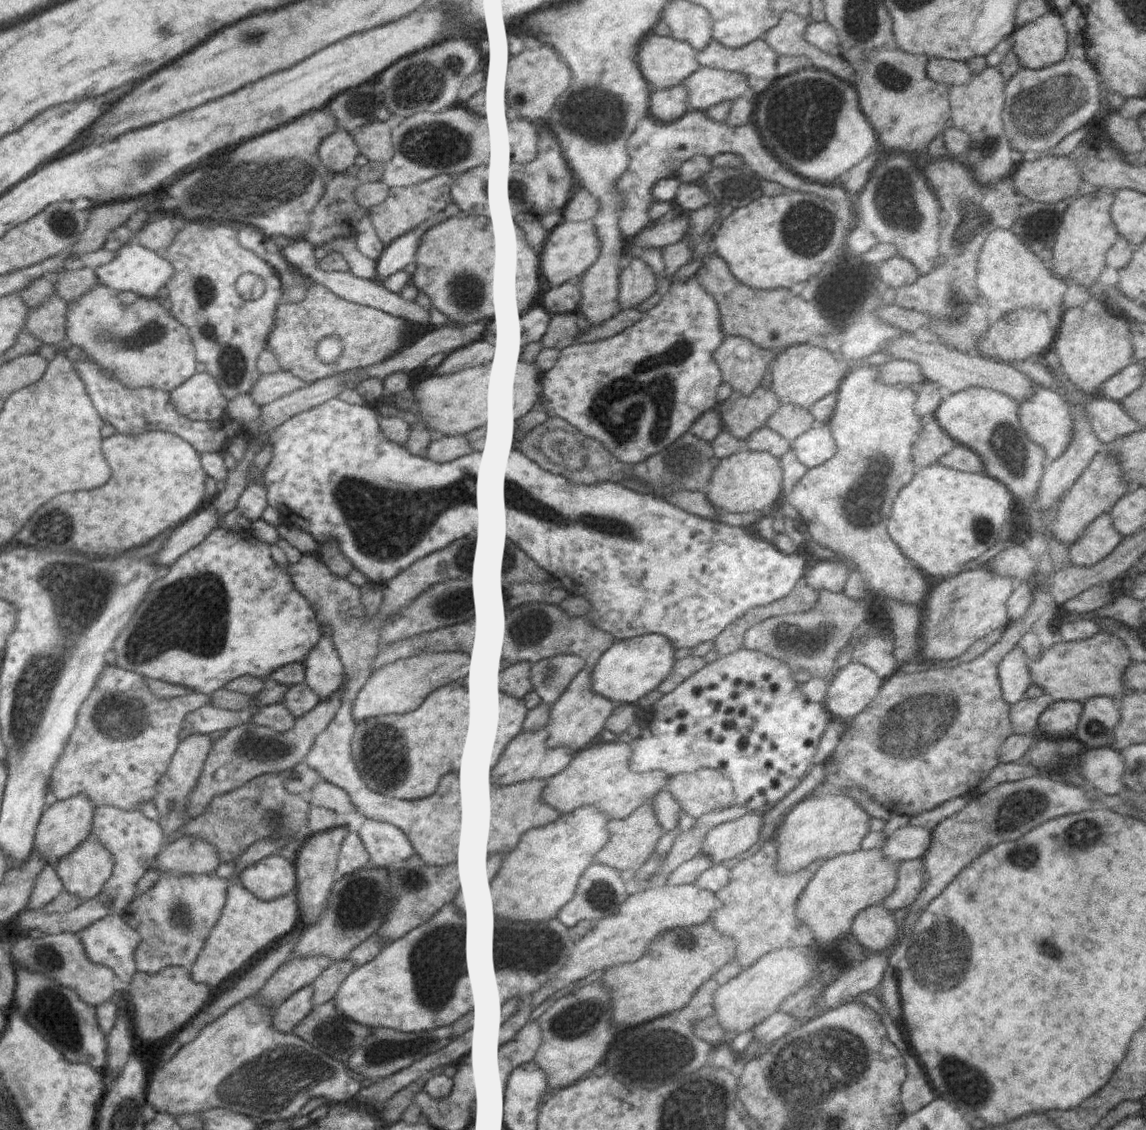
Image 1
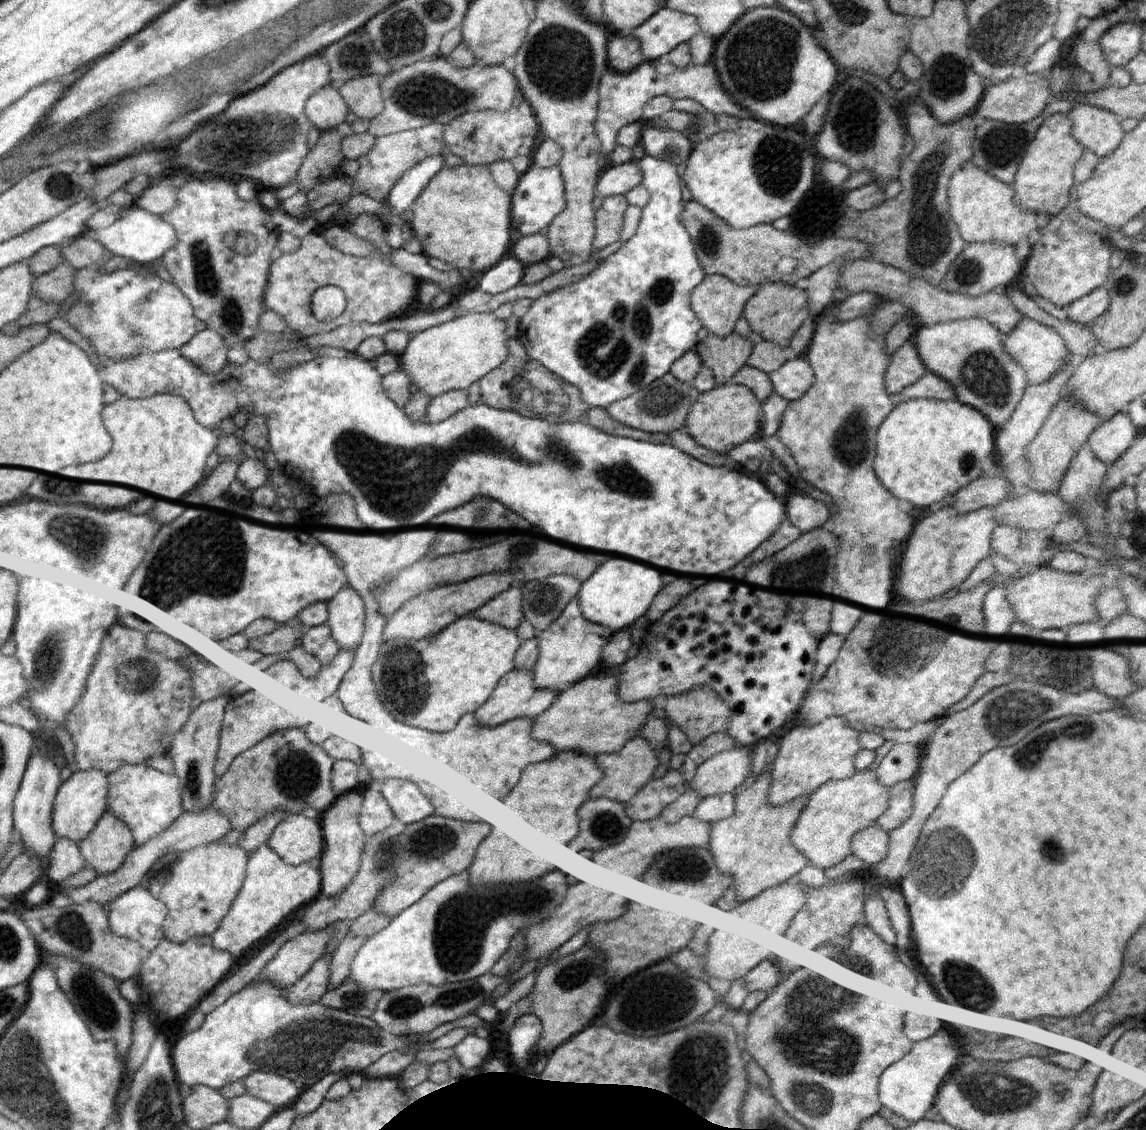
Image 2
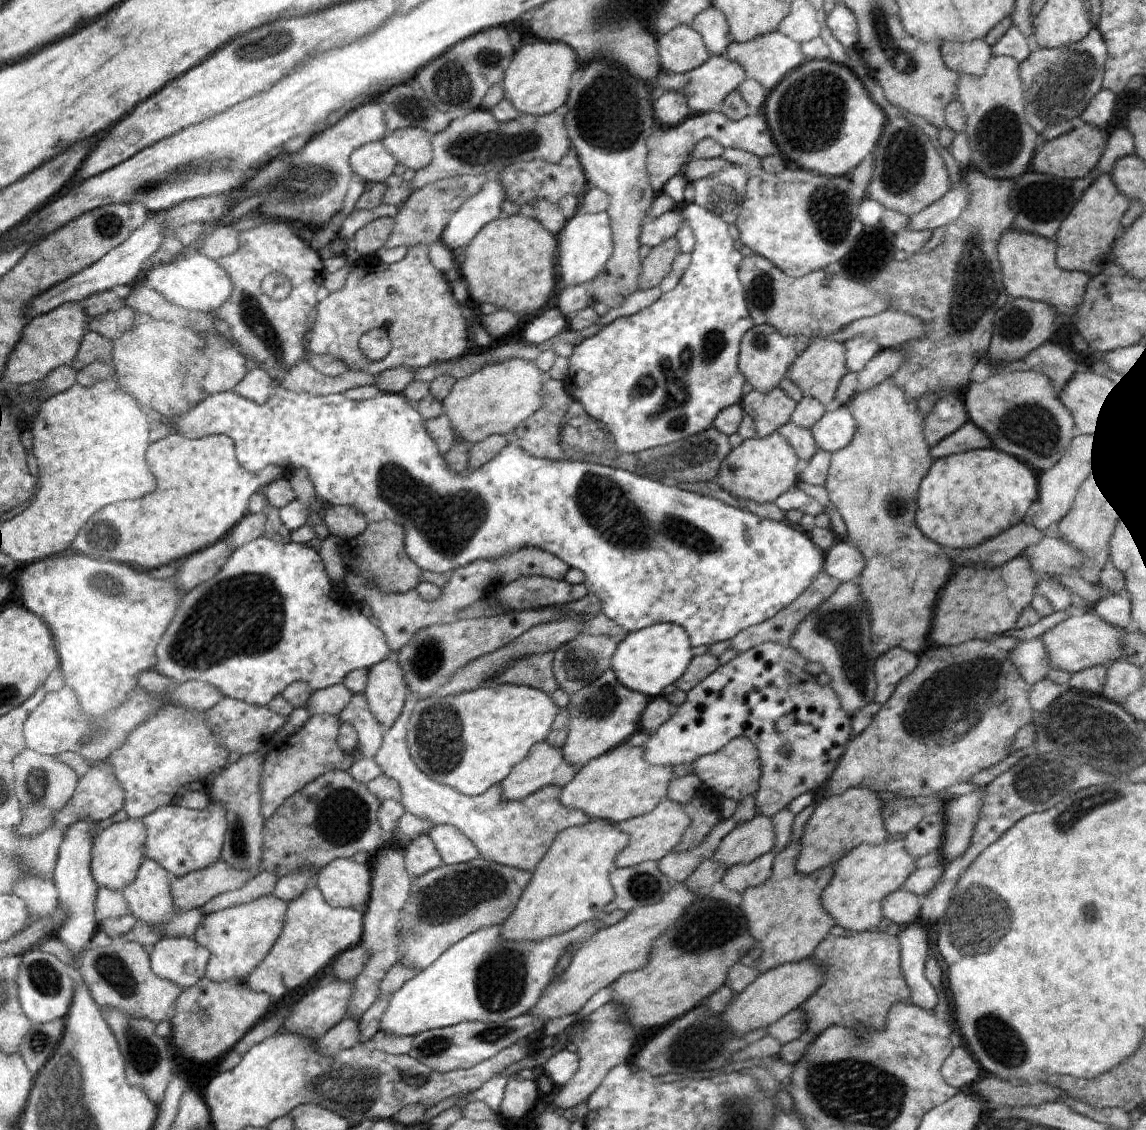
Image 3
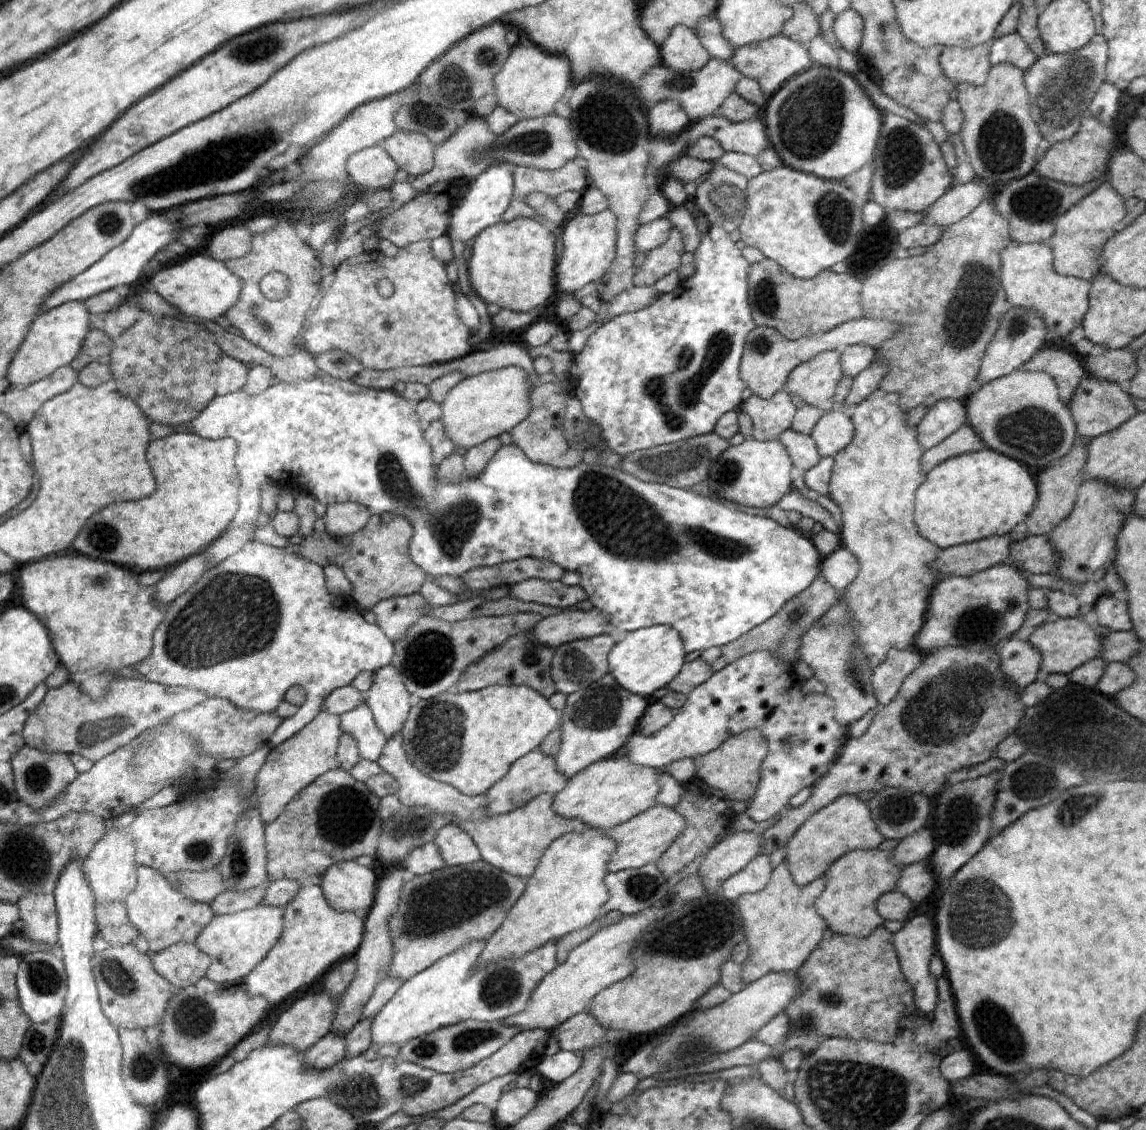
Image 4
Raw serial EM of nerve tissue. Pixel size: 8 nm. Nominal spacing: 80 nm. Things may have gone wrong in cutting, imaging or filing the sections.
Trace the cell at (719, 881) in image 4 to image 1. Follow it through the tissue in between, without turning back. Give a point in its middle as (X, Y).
(732, 839)

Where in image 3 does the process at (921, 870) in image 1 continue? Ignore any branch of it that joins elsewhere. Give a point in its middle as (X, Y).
(930, 868)

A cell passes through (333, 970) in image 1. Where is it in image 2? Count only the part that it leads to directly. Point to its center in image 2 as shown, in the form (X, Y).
(341, 963)

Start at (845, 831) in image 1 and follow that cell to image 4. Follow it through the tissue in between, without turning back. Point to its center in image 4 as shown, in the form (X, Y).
(847, 824)

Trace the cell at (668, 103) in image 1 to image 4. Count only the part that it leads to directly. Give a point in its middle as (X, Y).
(668, 119)

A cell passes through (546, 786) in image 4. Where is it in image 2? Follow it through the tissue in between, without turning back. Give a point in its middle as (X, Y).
(517, 696)

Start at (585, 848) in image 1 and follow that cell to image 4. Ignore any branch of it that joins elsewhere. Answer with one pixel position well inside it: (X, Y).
(568, 892)

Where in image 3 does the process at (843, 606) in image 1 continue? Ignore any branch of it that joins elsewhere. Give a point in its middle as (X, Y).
(838, 635)

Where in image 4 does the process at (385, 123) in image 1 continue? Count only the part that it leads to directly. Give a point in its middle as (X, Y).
(415, 153)

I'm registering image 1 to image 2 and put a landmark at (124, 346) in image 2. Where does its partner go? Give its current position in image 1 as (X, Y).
(126, 383)

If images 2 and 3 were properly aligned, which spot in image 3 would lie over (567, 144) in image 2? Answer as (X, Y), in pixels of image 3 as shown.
(615, 189)

